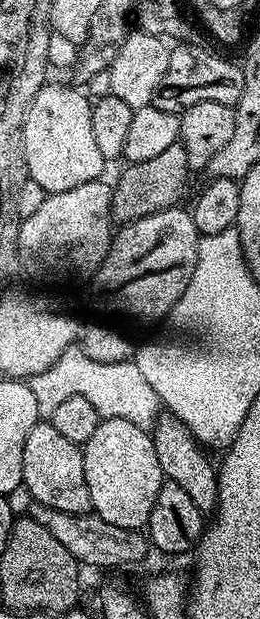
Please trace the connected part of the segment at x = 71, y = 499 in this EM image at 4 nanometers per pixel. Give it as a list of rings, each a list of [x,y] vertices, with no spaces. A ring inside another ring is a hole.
[[[38,420],[32,431],[28,431],[28,439],[24,439],[22,483],[25,492],[30,492],[39,505],[47,505],[65,513],[91,512],[88,479],[84,479],[82,450],[64,439],[64,435],[60,435],[60,431],[56,431],[56,427],[52,427],[49,420]]]

